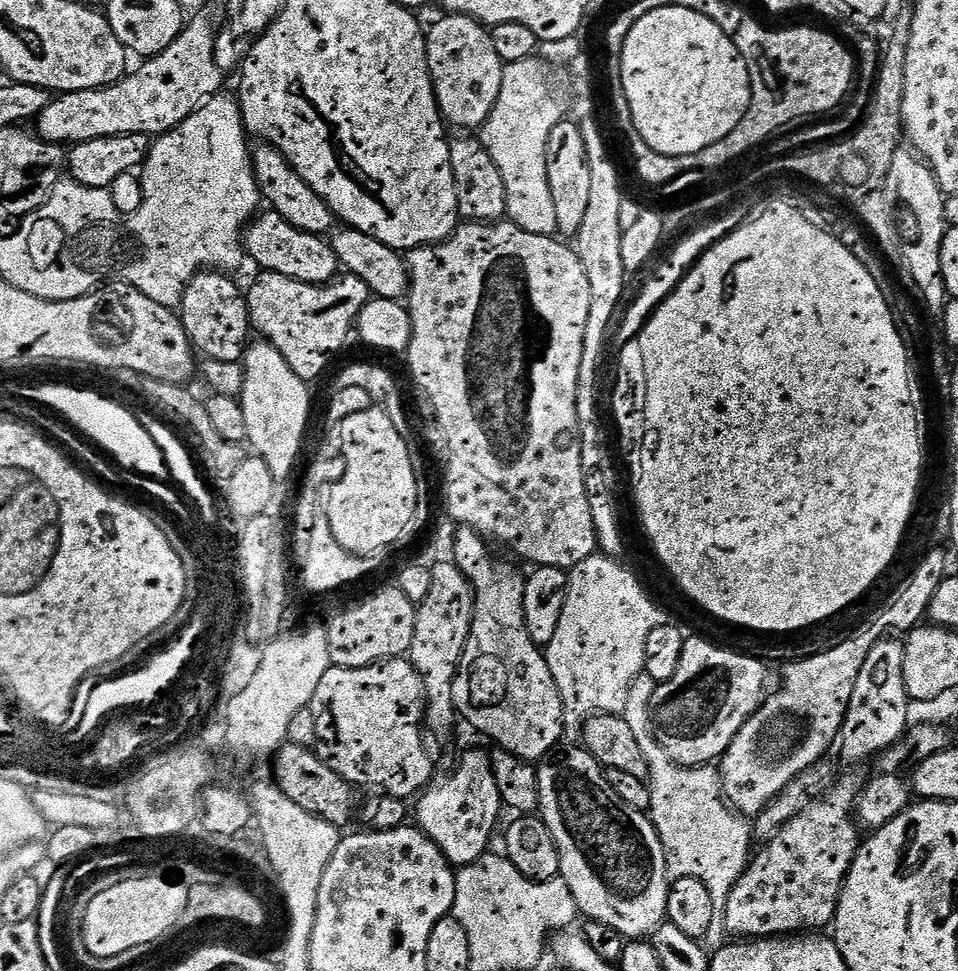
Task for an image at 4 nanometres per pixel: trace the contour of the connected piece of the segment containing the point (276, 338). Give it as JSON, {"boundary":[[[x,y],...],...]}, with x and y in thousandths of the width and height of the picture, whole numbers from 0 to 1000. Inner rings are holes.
{"boundary":[[[272,279],[270,283],[257,297],[262,341],[284,354],[311,389],[327,393],[341,381],[347,366],[358,360],[363,345],[368,345],[371,332],[386,308],[382,290],[362,282],[344,292],[320,292],[285,280]]]}

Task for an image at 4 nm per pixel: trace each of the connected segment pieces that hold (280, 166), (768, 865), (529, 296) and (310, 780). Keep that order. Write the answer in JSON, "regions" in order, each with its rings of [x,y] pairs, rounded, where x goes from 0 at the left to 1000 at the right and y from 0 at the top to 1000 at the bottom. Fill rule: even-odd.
{"regions":[[[[272,147],[271,153],[263,157],[263,174],[267,180],[267,186],[271,193],[275,209],[283,217],[289,218],[303,233],[311,237],[319,237],[319,241],[338,243],[346,240],[352,234],[353,225],[348,220],[347,214],[340,212],[332,200],[322,191],[315,182],[299,167],[299,163],[283,148]]],[[[889,795],[875,803],[864,812],[870,811],[861,818],[860,824],[853,828],[844,827],[836,833],[796,870],[799,873],[793,878],[790,876],[782,885],[780,894],[770,904],[766,917],[762,917],[762,925],[754,936],[754,952],[756,947],[757,954],[768,963],[765,965],[814,966],[819,962],[843,962],[852,958],[848,956],[860,956],[863,952],[865,955],[872,949],[877,918],[900,868],[900,860],[894,854],[896,849],[891,843],[891,829],[900,815],[900,803],[898,805]]],[[[484,229],[477,234],[471,243],[459,248],[457,251],[445,251],[437,255],[429,256],[425,261],[426,282],[428,291],[426,304],[424,306],[424,316],[430,325],[430,347],[428,356],[424,364],[426,379],[430,382],[430,387],[434,390],[434,395],[447,407],[447,412],[451,415],[451,420],[455,423],[455,433],[459,436],[459,441],[463,444],[463,457],[468,460],[468,483],[463,486],[463,519],[468,522],[468,531],[472,536],[477,536],[477,541],[493,544],[506,554],[515,552],[518,556],[523,556],[532,567],[539,573],[544,573],[547,577],[552,577],[555,583],[565,585],[587,585],[596,587],[612,575],[623,572],[624,561],[622,558],[622,547],[620,546],[620,533],[616,529],[616,517],[612,509],[612,496],[610,495],[610,481],[608,480],[608,459],[605,458],[605,436],[603,435],[603,381],[608,377],[608,360],[610,359],[610,349],[612,348],[612,332],[616,332],[616,289],[612,286],[612,278],[608,275],[608,270],[603,266],[600,254],[589,251],[588,246],[580,243],[567,243],[566,241],[553,241],[545,237],[533,229]]],[[[297,764],[287,775],[286,783],[288,783],[286,807],[292,812],[299,822],[309,826],[315,834],[352,851],[359,851],[359,848],[370,840],[368,808],[353,797],[349,797],[349,793],[344,793],[344,789],[340,789],[340,785],[336,785],[326,770],[316,770],[310,766]]]]}

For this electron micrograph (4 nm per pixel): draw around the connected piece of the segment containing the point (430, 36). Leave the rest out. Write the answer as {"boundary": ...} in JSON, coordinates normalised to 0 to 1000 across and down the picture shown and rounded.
{"boundary":[[[463,14],[460,18],[445,33],[447,71],[459,118],[469,129],[477,128],[480,134],[504,133],[520,105],[527,65],[520,60],[520,51],[516,51],[513,32],[501,22],[483,14]]]}

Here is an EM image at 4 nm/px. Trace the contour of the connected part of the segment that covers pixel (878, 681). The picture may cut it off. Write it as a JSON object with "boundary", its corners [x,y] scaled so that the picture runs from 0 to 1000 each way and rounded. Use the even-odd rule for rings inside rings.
{"boundary":[[[924,657],[918,659],[904,674],[904,682],[900,682],[900,694],[896,694],[896,702],[891,702],[891,715],[887,715],[887,727],[881,736],[881,747],[877,749],[875,771],[877,779],[885,787],[902,787],[906,782],[920,777],[941,762],[950,749],[948,742],[948,725],[950,718],[946,711],[944,697],[944,665],[937,658]]]}

